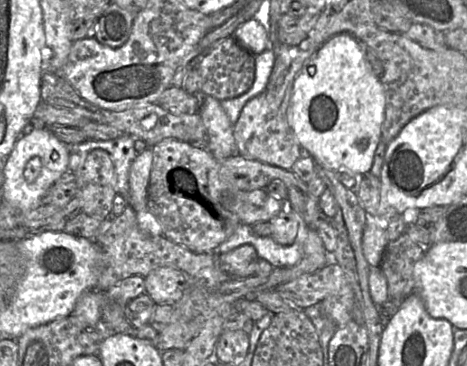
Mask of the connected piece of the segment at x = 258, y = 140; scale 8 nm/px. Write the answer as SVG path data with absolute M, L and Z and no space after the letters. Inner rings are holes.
M298 48L280 88L275 91L266 89L246 103L233 128L237 154L241 157L291 170L293 164L303 155L299 142L288 123L287 110L294 81L304 63L313 54L313 52L302 51Z

